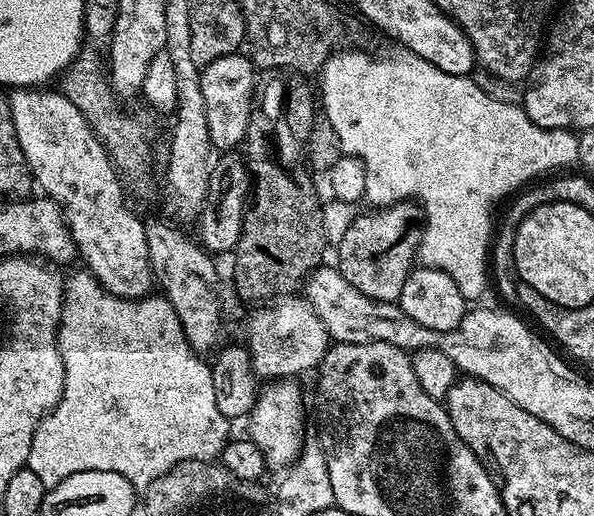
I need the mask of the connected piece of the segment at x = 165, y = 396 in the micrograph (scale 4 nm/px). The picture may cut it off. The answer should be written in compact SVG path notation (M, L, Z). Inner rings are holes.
M81 271L76 273L71 280L67 279L62 290L62 317L58 323L58 353L62 359L64 388L56 407L43 416L34 432L28 461L32 474L36 474L36 478L40 478L43 482L57 482L72 474L80 474L84 470L115 472L122 476L136 476L137 485L145 490L151 481L160 478L160 474L168 474L168 470L172 470L172 466L180 462L185 460L217 461L220 449L226 445L228 439L228 433L226 433L228 420L224 414L220 414L220 409L216 406L216 390L211 365L207 361L202 361L205 359L191 348L180 326L180 318L176 310L172 310L170 303L161 294L147 294L136 300L125 300L122 296L113 296L90 275L89 271Z

